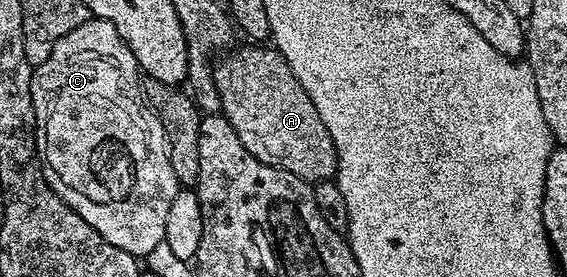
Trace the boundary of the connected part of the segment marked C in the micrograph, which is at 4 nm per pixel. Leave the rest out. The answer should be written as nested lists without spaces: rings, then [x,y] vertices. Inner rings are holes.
[[[91,16],[85,24],[81,24],[81,28],[73,28],[73,32],[61,36],[61,40],[53,44],[49,60],[34,67],[31,76],[31,95],[35,109],[35,147],[39,149],[39,163],[43,166],[43,178],[49,184],[49,188],[53,188],[53,192],[57,192],[57,196],[61,196],[61,200],[65,200],[65,204],[69,204],[69,208],[73,208],[73,212],[77,212],[77,216],[81,216],[81,220],[89,224],[89,228],[101,232],[101,236],[105,236],[109,244],[129,252],[136,260],[146,259],[147,254],[153,252],[153,248],[157,248],[157,244],[165,242],[165,219],[173,204],[173,196],[179,194],[181,187],[177,176],[173,176],[173,164],[169,164],[165,128],[161,120],[154,117],[145,105],[139,65],[128,50],[125,40],[121,40],[117,28],[113,28],[109,20]]]

